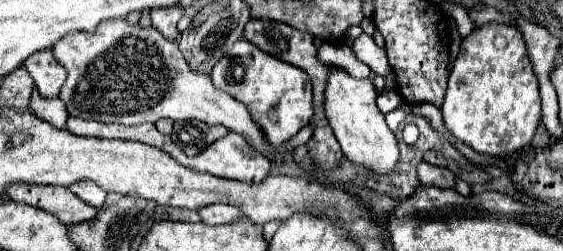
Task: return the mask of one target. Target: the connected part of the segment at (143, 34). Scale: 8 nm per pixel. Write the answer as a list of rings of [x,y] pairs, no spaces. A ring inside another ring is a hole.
[[[106,19],[106,23],[100,23],[94,33],[76,31],[74,35],[66,35],[66,39],[60,39],[54,45],[52,53],[68,73],[60,91],[60,99],[64,101],[68,113],[74,117],[96,119],[102,123],[122,123],[122,125],[138,125],[146,121],[156,123],[158,119],[172,119],[172,121],[198,119],[208,125],[224,125],[226,129],[244,135],[246,141],[256,151],[258,149],[264,151],[264,155],[268,155],[272,161],[280,151],[266,143],[262,129],[258,127],[258,123],[254,123],[254,117],[250,115],[250,111],[246,111],[244,103],[238,103],[232,95],[226,95],[226,91],[218,91],[212,85],[210,75],[192,71],[182,51],[178,49],[178,41],[162,37],[154,27],[140,27],[138,23],[134,25],[128,19]]]

